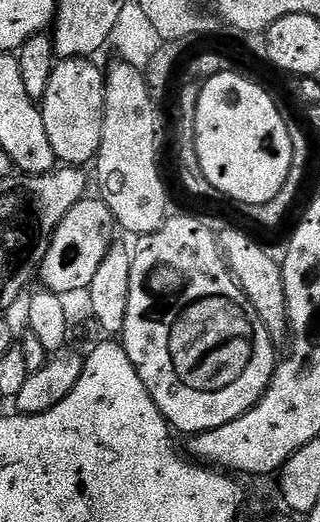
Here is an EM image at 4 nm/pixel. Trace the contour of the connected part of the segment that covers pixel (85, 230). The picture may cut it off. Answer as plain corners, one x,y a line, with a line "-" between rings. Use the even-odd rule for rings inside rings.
85,197
57,225
57,229
51,238
49,253
43,258
43,266
39,268
38,282
46,290
55,292
59,296
71,293
74,290
90,288
97,269
101,269
101,263
116,242
117,224
109,205
102,198

